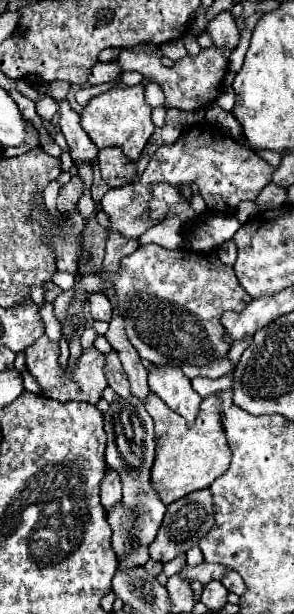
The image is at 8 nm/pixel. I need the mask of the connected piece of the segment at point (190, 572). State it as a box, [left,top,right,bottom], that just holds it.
[180,563,228,583]

